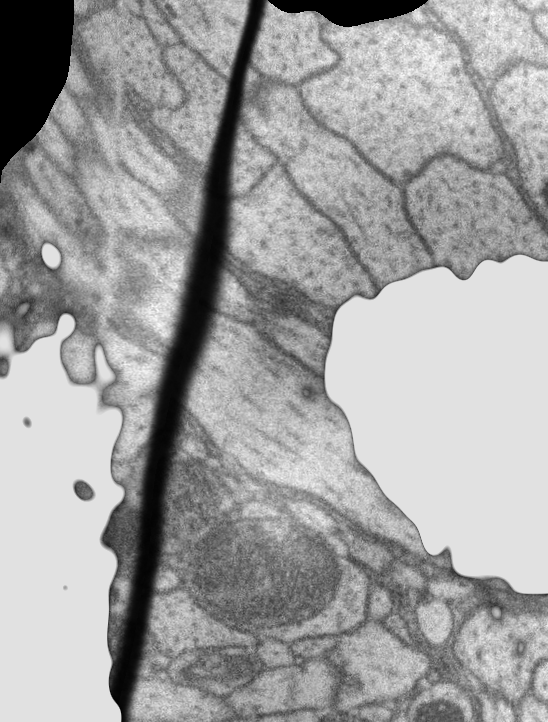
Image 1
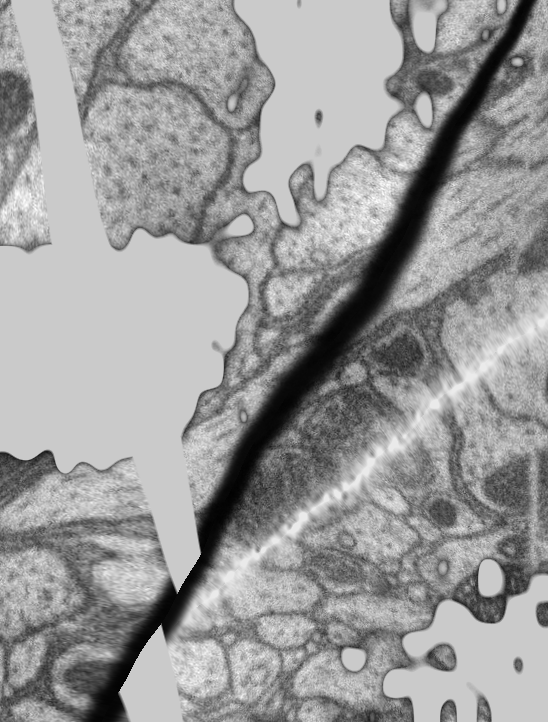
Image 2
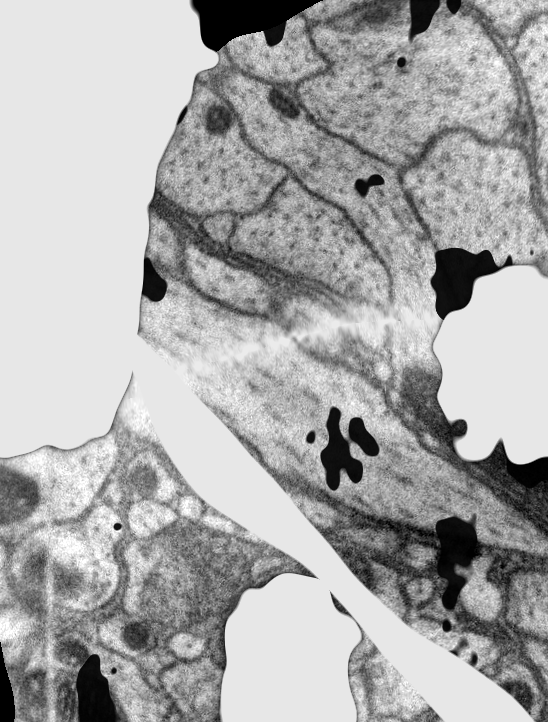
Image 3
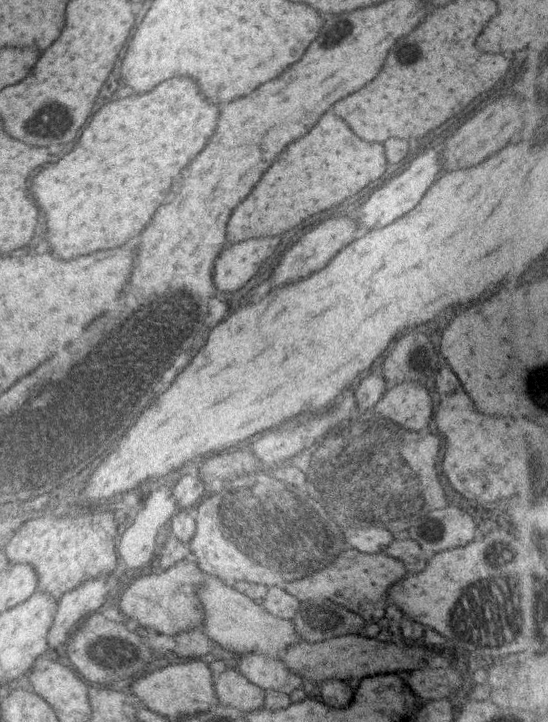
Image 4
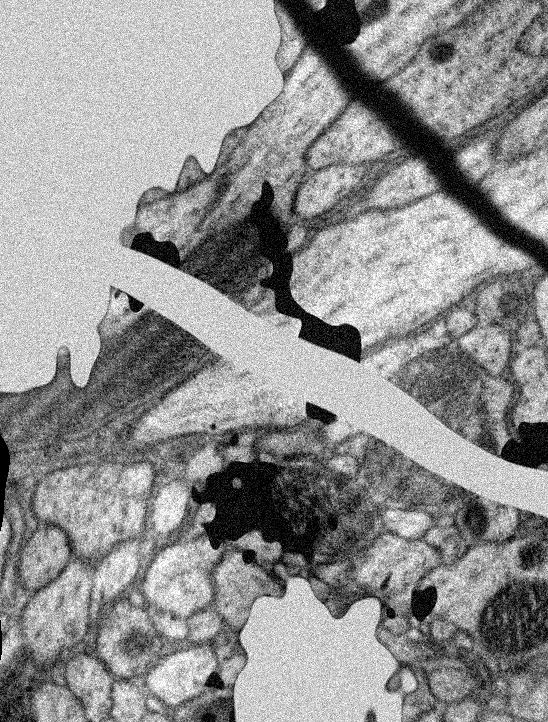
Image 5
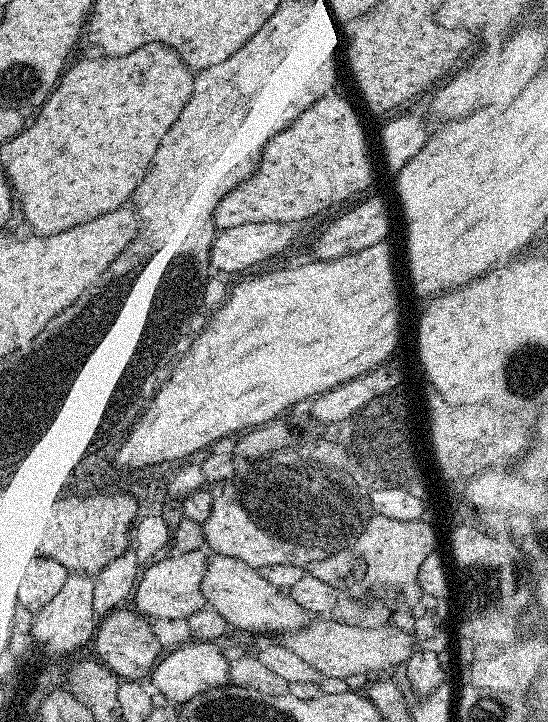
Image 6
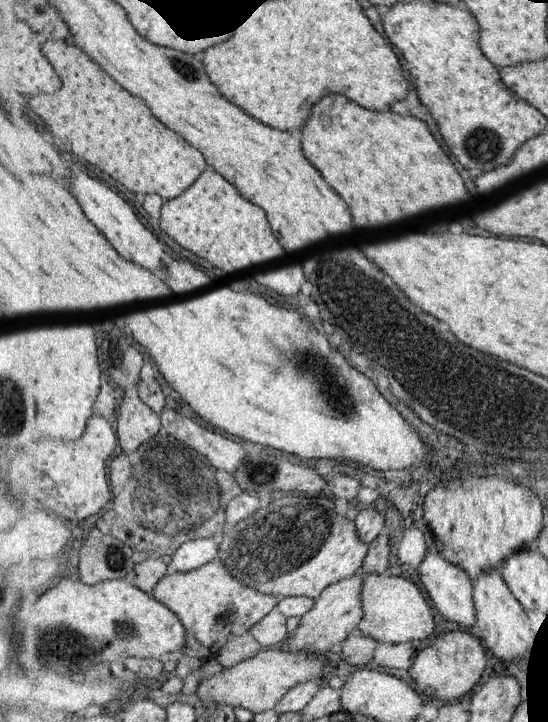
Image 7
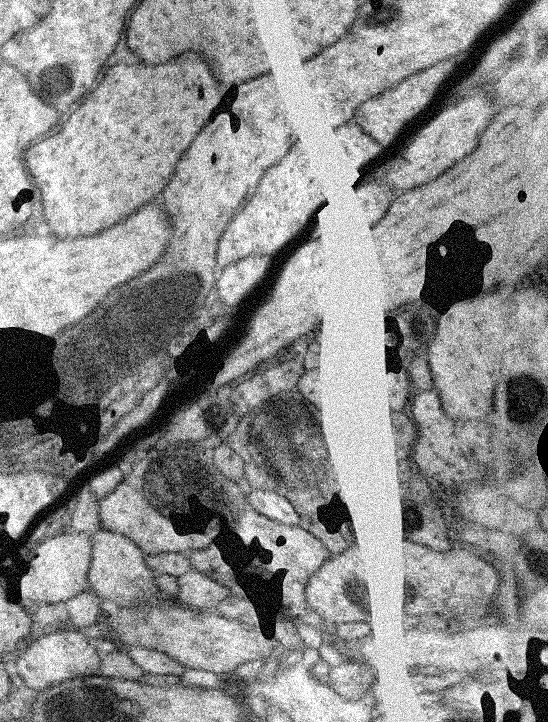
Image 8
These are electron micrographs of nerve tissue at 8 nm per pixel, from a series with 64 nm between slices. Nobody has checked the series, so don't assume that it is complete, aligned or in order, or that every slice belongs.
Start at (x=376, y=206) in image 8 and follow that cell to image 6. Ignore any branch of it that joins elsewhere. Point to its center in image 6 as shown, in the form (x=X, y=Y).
(x=375, y=218)

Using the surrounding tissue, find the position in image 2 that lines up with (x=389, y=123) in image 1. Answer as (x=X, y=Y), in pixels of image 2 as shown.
(x=233, y=77)

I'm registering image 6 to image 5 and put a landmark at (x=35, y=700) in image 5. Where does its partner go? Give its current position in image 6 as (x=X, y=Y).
(x=46, y=711)

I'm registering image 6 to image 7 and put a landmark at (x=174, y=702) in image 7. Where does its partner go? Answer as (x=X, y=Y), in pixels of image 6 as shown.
(x=428, y=648)

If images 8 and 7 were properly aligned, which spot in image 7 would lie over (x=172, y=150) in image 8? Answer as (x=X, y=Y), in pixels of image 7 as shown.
(x=347, y=194)

